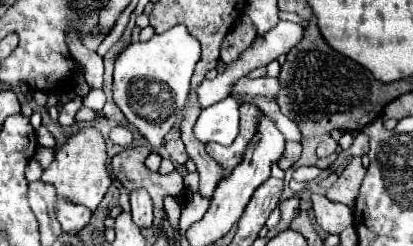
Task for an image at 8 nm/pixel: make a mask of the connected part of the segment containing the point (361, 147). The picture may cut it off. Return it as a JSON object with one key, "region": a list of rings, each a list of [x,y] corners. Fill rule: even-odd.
{"region":[[[360,132],[354,138],[354,142],[351,145],[351,147],[346,150],[342,150],[342,152],[338,155],[339,158],[337,158],[335,163],[331,165],[326,171],[328,173],[334,172],[349,156],[367,155],[369,149],[369,138],[367,137],[367,135],[363,134],[363,132]]]}

